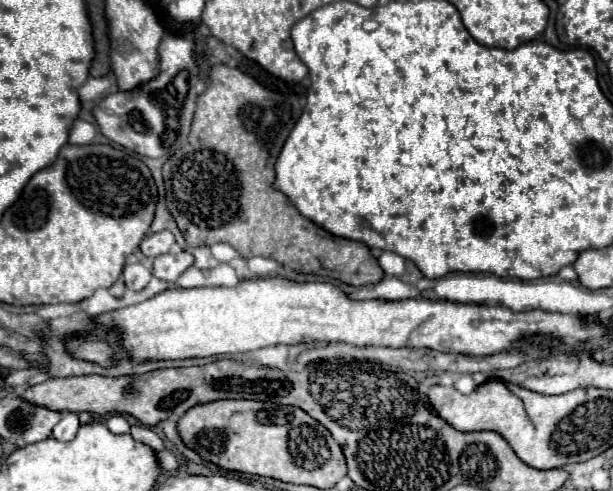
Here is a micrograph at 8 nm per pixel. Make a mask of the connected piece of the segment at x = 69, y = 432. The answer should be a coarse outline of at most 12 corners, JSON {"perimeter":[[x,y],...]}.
{"perimeter":[[66,412],[52,438],[68,442],[76,436],[78,414]]}

